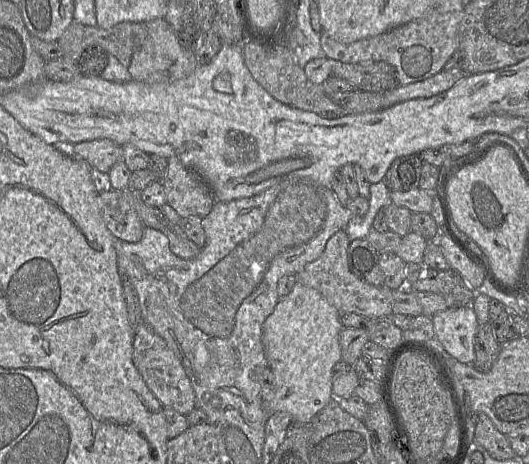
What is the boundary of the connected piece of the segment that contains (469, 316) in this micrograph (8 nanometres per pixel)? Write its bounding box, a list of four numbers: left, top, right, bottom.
[432,305,479,363]

